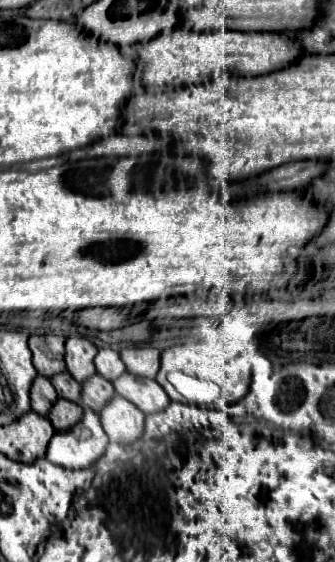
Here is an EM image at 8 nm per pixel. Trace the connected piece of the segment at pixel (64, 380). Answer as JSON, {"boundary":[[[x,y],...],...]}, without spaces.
{"boundary":[[[61,372],[51,378],[51,384],[57,390],[59,398],[67,398],[71,402],[81,402],[81,384],[71,378],[71,374]]]}

